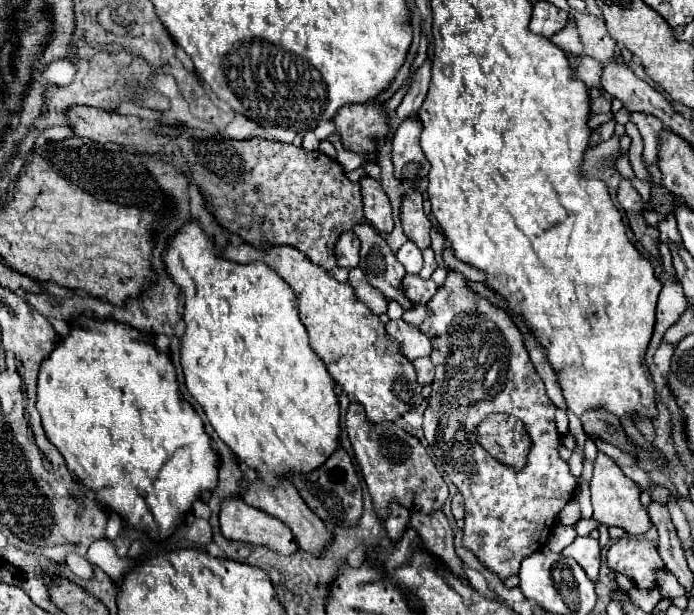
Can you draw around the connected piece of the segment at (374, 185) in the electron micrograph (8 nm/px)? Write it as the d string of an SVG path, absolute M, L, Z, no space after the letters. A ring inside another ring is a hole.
M363 176L359 180L361 194L363 194L363 206L365 206L365 220L373 224L379 232L391 232L393 230L393 218L391 218L391 202L381 188L381 184L371 178Z

